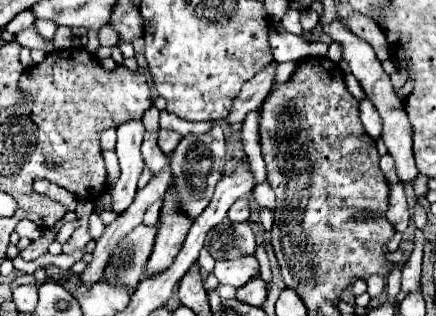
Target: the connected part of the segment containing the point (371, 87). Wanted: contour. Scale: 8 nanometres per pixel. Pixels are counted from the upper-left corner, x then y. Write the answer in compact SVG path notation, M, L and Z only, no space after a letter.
M336 18L330 24L322 24L324 34L328 34L332 38L332 42L342 46L342 60L348 62L352 74L356 76L356 80L362 84L366 96L370 98L370 102L376 106L380 118L382 118L382 140L388 148L388 154L394 158L396 162L396 174L400 184L414 184L414 180L418 178L418 168L414 164L414 154L410 148L410 120L406 116L404 104L398 100L398 96L394 94L394 88L390 84L390 76L382 70L380 60L374 56L374 50L370 48L370 44L358 36L354 36L342 22L340 18Z

